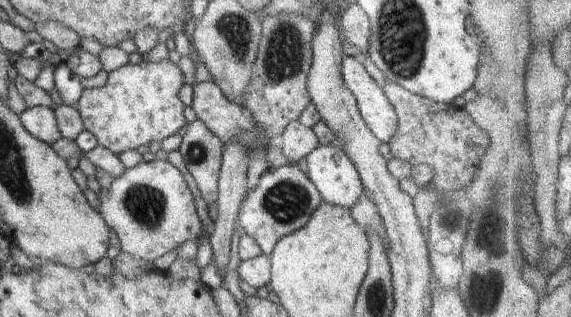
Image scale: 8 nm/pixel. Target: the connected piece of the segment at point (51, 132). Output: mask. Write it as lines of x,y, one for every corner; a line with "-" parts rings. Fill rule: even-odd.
47,107
26,108
19,118
23,128
30,132
31,136
49,146
62,139
54,110
49,110

